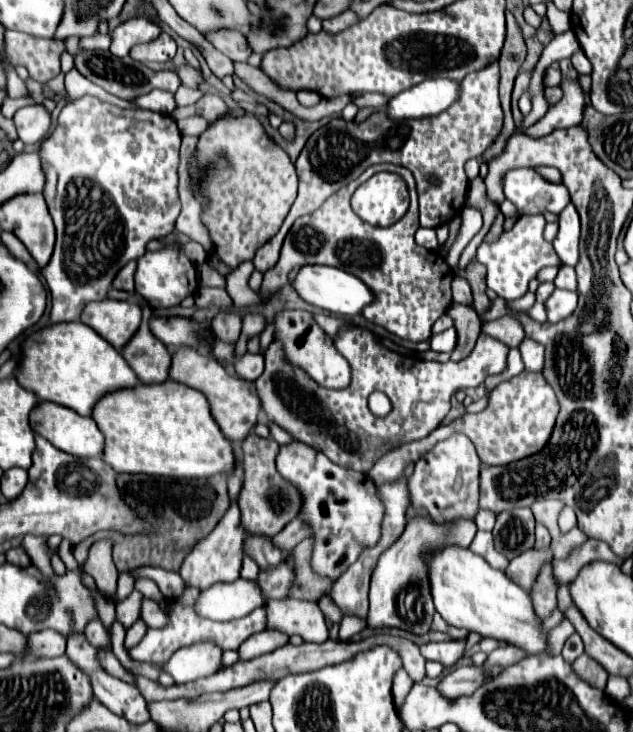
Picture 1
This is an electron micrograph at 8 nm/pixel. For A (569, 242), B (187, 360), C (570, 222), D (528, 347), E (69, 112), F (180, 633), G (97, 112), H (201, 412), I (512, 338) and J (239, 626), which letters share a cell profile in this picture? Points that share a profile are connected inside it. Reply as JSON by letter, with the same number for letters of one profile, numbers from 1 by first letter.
{"A":1,"B":2,"C":1,"D":3,"E":4,"F":5,"G":4,"H":6,"I":7,"J":5}

